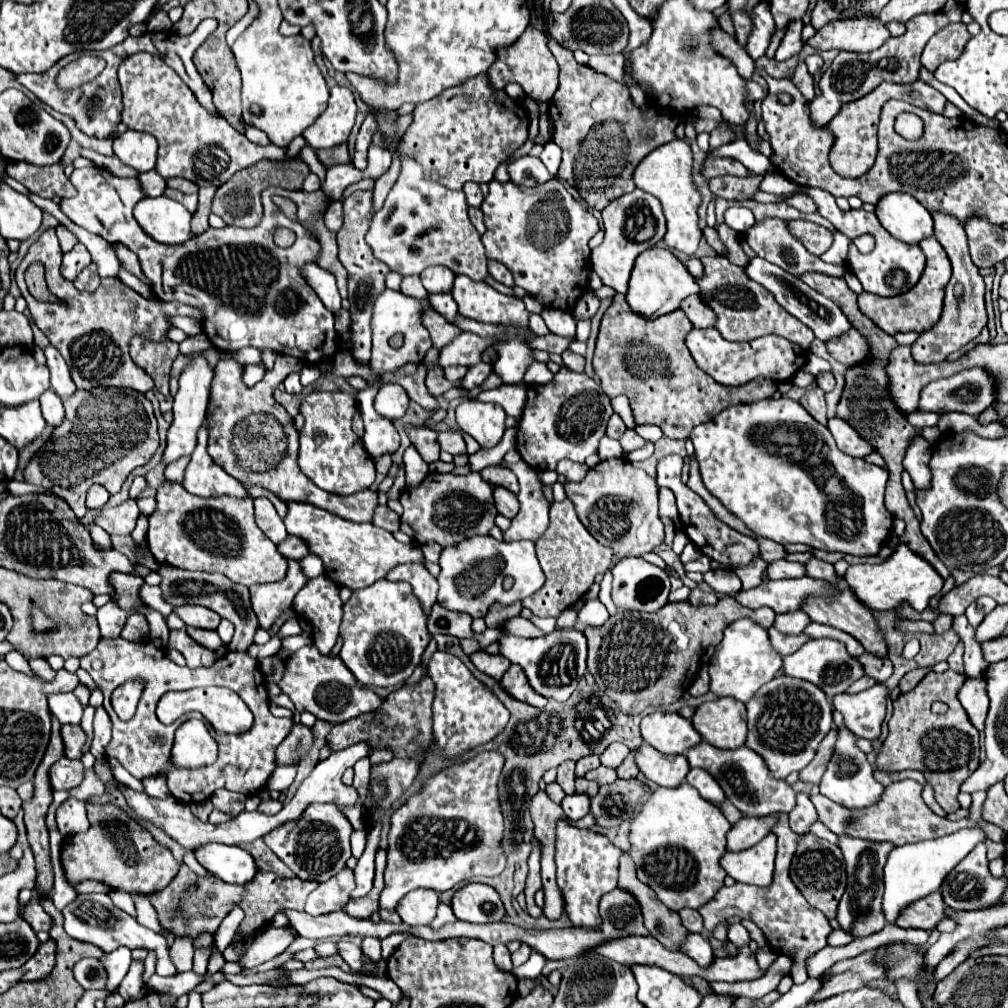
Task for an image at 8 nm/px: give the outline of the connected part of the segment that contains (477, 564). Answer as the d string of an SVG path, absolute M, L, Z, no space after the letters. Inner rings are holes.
M476 535L460 541L458 545L450 545L442 549L440 555L440 573L438 573L438 603L450 611L468 613L472 617L484 617L488 607L498 601L502 605L510 605L514 601L522 601L530 597L544 585L544 573L536 559L532 541L496 541L490 535ZM506 577L514 579L512 589L504 591L502 583Z

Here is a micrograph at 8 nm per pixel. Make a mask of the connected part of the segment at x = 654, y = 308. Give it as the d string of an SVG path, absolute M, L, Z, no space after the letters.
M650 247L634 263L626 301L634 313L656 319L660 315L676 311L680 301L694 293L698 293L698 285L696 285L694 277L688 273L688 269L684 267L684 263L680 263L668 249Z

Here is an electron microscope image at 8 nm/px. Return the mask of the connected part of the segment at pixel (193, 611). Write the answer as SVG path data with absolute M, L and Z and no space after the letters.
M180 605L174 607L174 613L192 627L200 627L200 629L216 629L220 623L220 615L214 613L212 609L206 607L198 607L198 605Z

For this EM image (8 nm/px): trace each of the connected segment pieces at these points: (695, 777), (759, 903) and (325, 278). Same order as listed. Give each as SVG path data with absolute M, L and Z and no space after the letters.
M690 769L686 779L688 779L688 783L692 787L698 789L698 793L706 801L710 801L710 803L722 803L726 799L726 795L722 793L722 787L718 785L718 781L714 781L714 777L708 771L704 771L704 769Z
M778 813L778 821L776 821L772 833L776 833L776 837L778 837L778 867L774 869L774 881L768 887L754 887L754 885L746 885L746 883L736 883L732 887L724 887L698 911L703 920L712 923L712 925L704 925L706 931L712 931L716 927L716 923L720 923L732 915L738 915L742 919L744 917L752 919L762 929L766 941L772 945L772 949L776 953L786 953L788 957L792 957L792 961L796 963L796 965L792 965L792 979L794 979L794 983L802 983L808 979L804 961L808 957L812 957L814 953L818 953L822 947L826 947L826 937L832 929L830 929L830 923L824 917L824 913L810 907L806 903L806 899L802 897L802 893L790 881L788 869L790 869L792 855L796 851L798 837L788 827L788 815Z
M316 263L312 265L304 265L302 267L302 275L306 277L306 281L310 281L310 287L314 289L314 293L320 295L320 299L324 301L324 305L336 313L340 309L340 293L336 287L336 279L332 273L320 269Z

